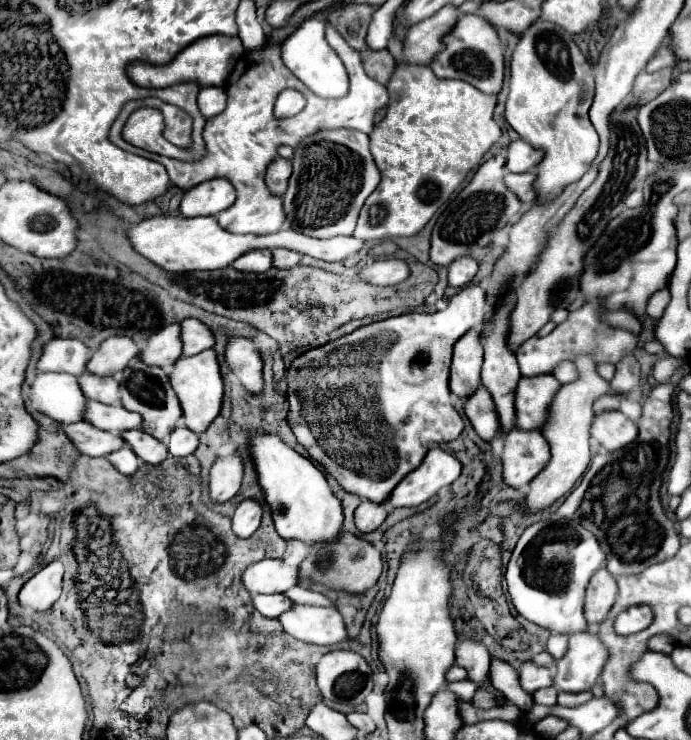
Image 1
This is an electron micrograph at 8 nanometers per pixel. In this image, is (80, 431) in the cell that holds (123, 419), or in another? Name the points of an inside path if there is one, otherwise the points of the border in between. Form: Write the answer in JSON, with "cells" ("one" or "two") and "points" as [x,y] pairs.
{"cells":"two","points":[[84,419],[87,420],[87,422],[93,424],[93,426],[100,428],[101,430],[111,431],[115,434],[121,434]]}

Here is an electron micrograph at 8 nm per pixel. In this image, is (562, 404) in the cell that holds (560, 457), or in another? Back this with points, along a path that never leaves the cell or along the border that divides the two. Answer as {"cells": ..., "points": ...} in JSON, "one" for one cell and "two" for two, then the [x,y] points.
{"cells":"one","points":[[566,431]]}

